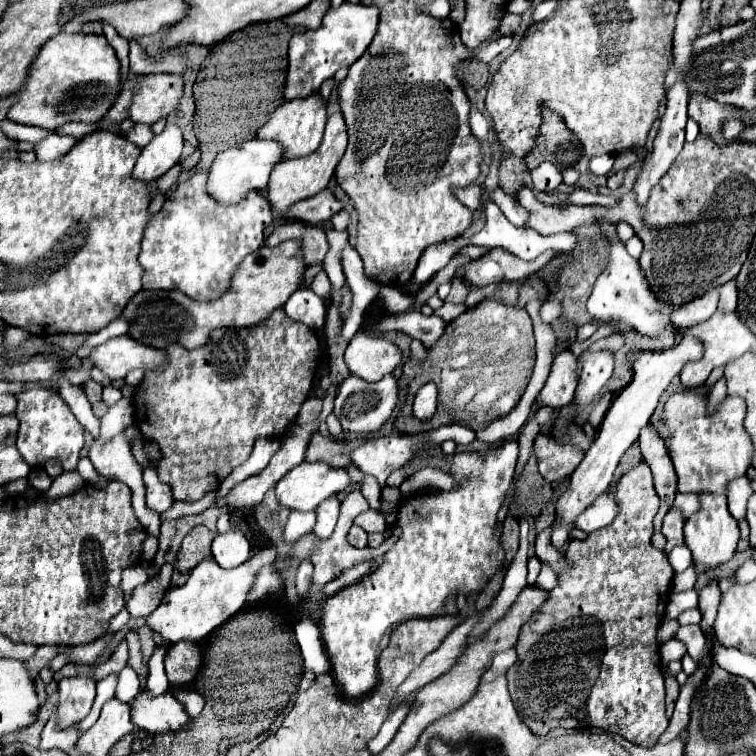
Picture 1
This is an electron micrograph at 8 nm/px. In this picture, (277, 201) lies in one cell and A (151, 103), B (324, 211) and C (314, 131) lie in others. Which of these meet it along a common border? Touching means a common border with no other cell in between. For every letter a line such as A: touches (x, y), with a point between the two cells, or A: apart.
A: apart
B: touches (303, 199)
C: touches (316, 148)

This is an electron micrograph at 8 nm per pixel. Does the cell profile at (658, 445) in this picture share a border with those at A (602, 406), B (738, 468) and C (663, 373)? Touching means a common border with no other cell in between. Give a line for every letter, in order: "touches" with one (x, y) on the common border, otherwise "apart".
A: apart
B: touches (673, 465)
C: touches (640, 431)

